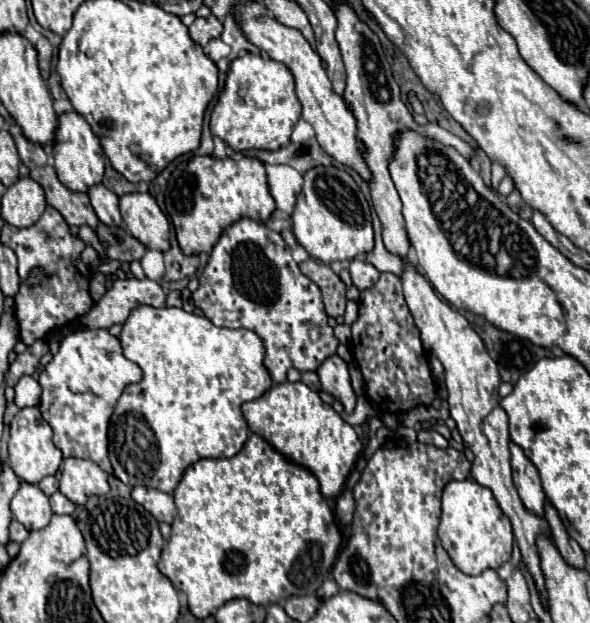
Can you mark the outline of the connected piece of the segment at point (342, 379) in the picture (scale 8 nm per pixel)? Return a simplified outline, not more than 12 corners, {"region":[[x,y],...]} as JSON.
{"region":[[337,354],[321,362],[323,392],[355,408],[347,364]]}

